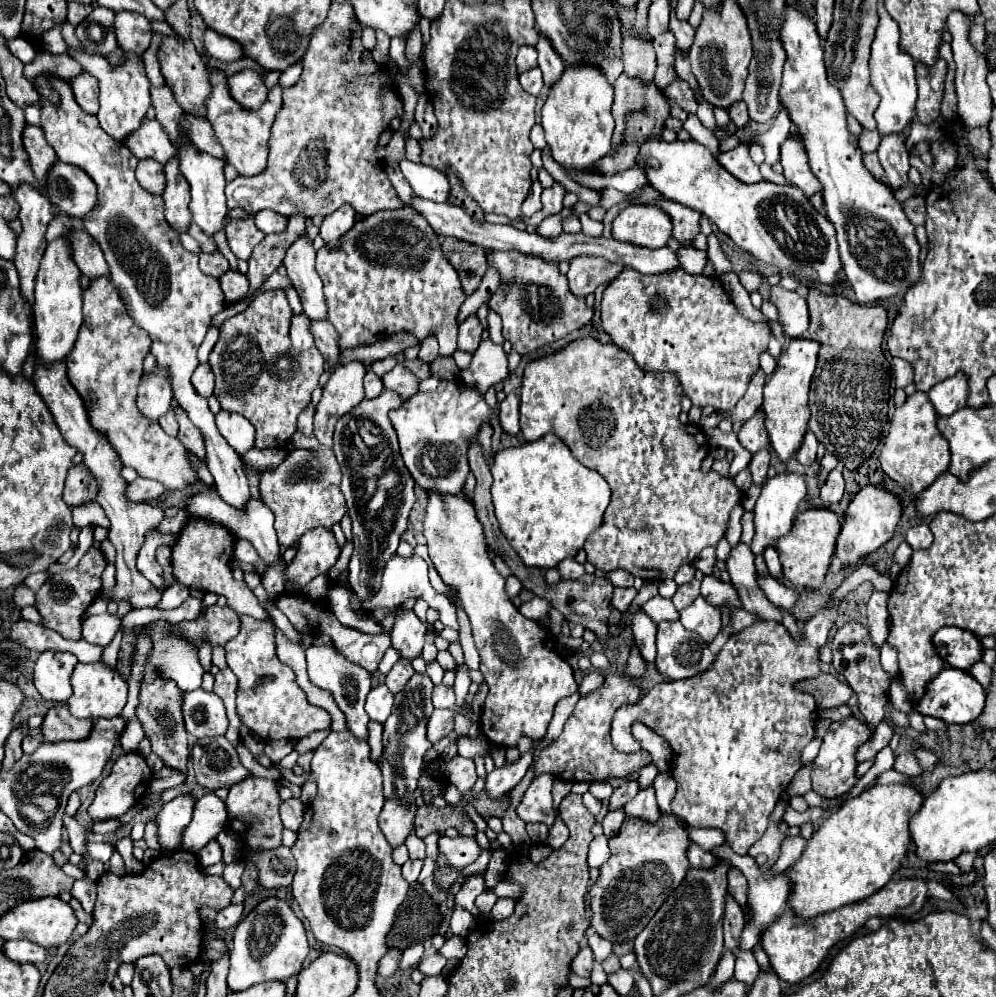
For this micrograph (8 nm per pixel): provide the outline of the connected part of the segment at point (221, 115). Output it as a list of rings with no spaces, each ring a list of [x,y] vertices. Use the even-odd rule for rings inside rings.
[[[209,69],[209,81],[211,81],[211,95],[205,99],[207,107],[207,121],[213,125],[215,135],[219,143],[225,149],[225,163],[233,165],[239,175],[257,175],[265,169],[267,165],[267,155],[269,155],[269,133],[271,125],[275,121],[275,113],[281,107],[281,95],[273,87],[271,89],[271,99],[259,107],[259,111],[243,111],[235,99],[231,99],[231,93],[227,91],[227,75],[221,69]]]

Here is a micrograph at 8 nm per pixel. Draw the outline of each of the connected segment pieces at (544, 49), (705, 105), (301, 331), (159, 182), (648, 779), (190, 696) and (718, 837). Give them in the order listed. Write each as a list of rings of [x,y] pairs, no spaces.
[[[541,35],[539,43],[537,43],[537,51],[539,51],[539,69],[543,71],[543,81],[545,81],[545,85],[553,85],[555,79],[559,79],[559,75],[563,73],[565,61],[555,51],[553,43],[549,43],[549,39],[545,35]]]
[[[699,89],[699,100],[698,100],[698,108],[697,108],[697,116],[701,123],[709,130],[713,131],[715,127],[717,127],[716,120],[714,117],[714,106],[707,102],[703,95],[702,91]]]
[[[303,313],[293,315],[293,319],[291,319],[291,341],[293,341],[293,347],[301,349],[301,351],[315,347],[315,339],[311,335],[307,315],[303,315]]]
[[[141,159],[137,165],[137,181],[143,189],[153,195],[161,195],[165,189],[165,173],[163,163],[155,159]]]
[[[651,761],[649,765],[645,765],[645,767],[641,767],[641,771],[639,771],[639,777],[637,777],[637,781],[639,781],[639,785],[641,787],[649,787],[651,783],[653,783],[653,779],[657,777],[657,765]]]
[[[195,689],[183,693],[183,717],[187,731],[197,737],[221,737],[229,727],[223,701],[209,691]]]
[[[689,827],[689,837],[691,837],[693,843],[699,843],[699,847],[703,847],[703,851],[713,851],[713,849],[727,843],[723,839],[723,831],[715,831],[715,829]]]

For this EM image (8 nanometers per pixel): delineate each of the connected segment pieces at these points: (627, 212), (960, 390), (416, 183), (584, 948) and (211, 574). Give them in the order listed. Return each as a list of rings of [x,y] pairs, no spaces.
[[[629,205],[615,217],[613,237],[623,243],[661,249],[671,239],[671,219],[657,205]]]
[[[953,375],[951,379],[945,379],[943,383],[931,387],[927,395],[937,415],[947,417],[967,405],[967,379],[963,379],[963,375]]]
[[[401,159],[399,163],[405,179],[409,181],[413,193],[421,199],[445,203],[449,197],[449,179],[443,171],[423,165],[423,163],[413,163],[409,159]]]
[[[581,945],[581,951],[571,963],[571,971],[579,977],[589,977],[591,969],[593,969],[593,951],[589,945]]]
[[[201,517],[187,519],[187,523],[179,531],[177,541],[173,545],[173,559],[171,559],[173,577],[189,589],[203,589],[203,591],[211,591],[217,595],[225,595],[227,605],[235,609],[239,615],[251,615],[255,619],[265,619],[267,617],[265,609],[259,605],[253,591],[245,585],[245,581],[235,581],[233,577],[231,555],[235,549],[235,541],[237,537],[231,535],[231,531],[227,531],[227,527],[223,527],[221,523],[207,521]]]

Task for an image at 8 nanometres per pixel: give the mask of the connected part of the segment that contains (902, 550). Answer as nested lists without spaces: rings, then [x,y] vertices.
[[[901,543],[901,545],[897,547],[897,551],[895,551],[895,561],[897,561],[901,567],[905,567],[905,565],[909,563],[911,555],[913,555],[911,545],[909,545],[909,543]]]

